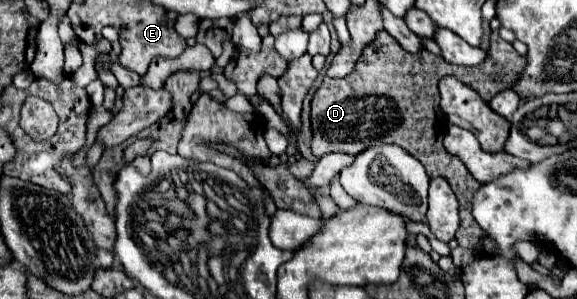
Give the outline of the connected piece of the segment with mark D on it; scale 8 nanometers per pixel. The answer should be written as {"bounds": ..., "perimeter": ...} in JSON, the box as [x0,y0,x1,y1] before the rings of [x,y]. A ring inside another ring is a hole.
{"bounds":[311,32,527,248],"perimeter":[[[379,32],[379,36],[375,38],[373,44],[369,44],[363,54],[359,56],[355,70],[341,78],[341,80],[333,80],[333,78],[323,78],[321,86],[317,88],[317,92],[313,94],[311,100],[311,130],[313,130],[313,140],[311,140],[311,152],[315,154],[315,158],[321,158],[327,152],[347,152],[347,154],[357,154],[363,152],[365,148],[371,146],[381,146],[381,144],[397,144],[403,150],[407,150],[411,156],[417,156],[417,160],[425,166],[429,178],[437,178],[437,176],[445,176],[459,200],[459,216],[461,216],[461,226],[455,232],[455,240],[459,242],[461,248],[475,248],[481,238],[485,236],[483,232],[479,232],[473,216],[471,216],[471,198],[473,192],[481,186],[465,168],[465,164],[451,156],[449,152],[445,152],[443,148],[443,136],[447,130],[447,120],[443,120],[443,114],[439,110],[439,90],[437,84],[443,76],[455,76],[457,80],[461,80],[463,84],[469,84],[477,94],[481,94],[481,98],[485,102],[489,102],[493,98],[493,74],[495,74],[495,94],[513,88],[515,82],[519,80],[523,68],[525,68],[527,58],[517,54],[515,48],[501,40],[497,32],[493,32],[491,36],[491,50],[487,54],[487,60],[475,68],[463,68],[463,66],[455,66],[455,64],[447,64],[441,56],[431,54],[429,50],[423,50],[419,54],[409,54],[405,52],[399,42],[395,38],[391,38],[387,32]],[[509,50],[511,50],[511,84],[509,84]]]}

